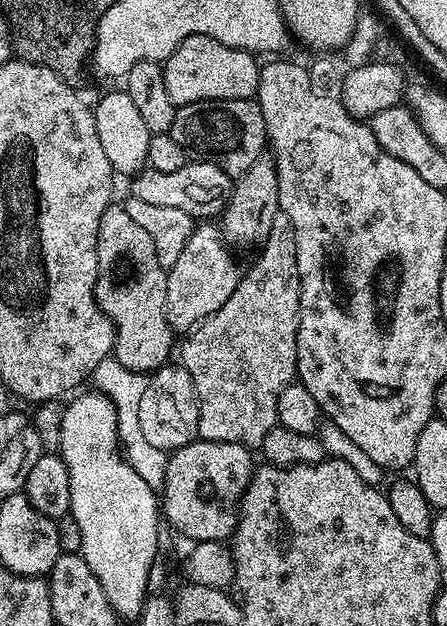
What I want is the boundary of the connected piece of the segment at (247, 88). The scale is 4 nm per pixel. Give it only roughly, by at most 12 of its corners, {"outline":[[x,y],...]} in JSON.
{"outline":[[209,34],[163,63],[177,107],[255,98],[261,63]]}

